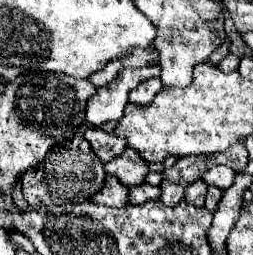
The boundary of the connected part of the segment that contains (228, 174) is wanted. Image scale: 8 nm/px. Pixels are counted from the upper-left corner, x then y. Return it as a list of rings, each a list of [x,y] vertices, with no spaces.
[[[215,165],[215,167],[207,169],[207,171],[201,175],[201,179],[203,179],[207,185],[215,185],[215,187],[219,187],[219,189],[225,191],[225,189],[229,189],[231,183],[233,183],[235,171],[229,169],[229,167],[225,167],[225,165]]]

